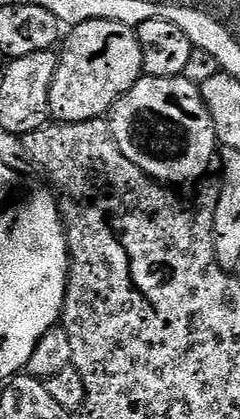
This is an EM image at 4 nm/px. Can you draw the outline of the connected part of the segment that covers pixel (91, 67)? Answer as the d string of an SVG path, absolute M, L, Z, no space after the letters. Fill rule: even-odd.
M88 20L71 30L50 89L50 109L58 122L87 122L103 117L143 77L142 48L135 27L124 23Z

